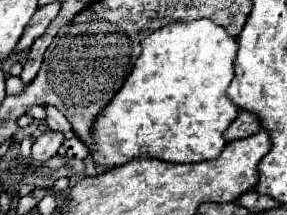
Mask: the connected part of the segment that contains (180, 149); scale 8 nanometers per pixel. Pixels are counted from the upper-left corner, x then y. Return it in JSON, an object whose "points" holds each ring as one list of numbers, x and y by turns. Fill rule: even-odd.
{"points":[[208,18,174,22,146,36,142,42,142,54,138,56,130,78,124,82,114,102,106,106,102,118,98,118,98,126,94,126,94,150,90,150,90,154,96,164,118,166,138,156,150,156,166,162,202,162,218,158,226,146,224,130,238,116,238,106,226,94,234,78,232,62,236,58,236,50,236,38]]}

